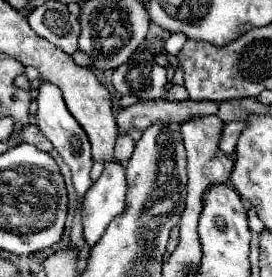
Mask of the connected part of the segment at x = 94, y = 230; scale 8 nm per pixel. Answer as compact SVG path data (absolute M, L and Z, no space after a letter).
M105 163L101 179L83 197L81 221L87 245L93 247L105 233L105 227L123 211L125 191L125 167L121 163Z

